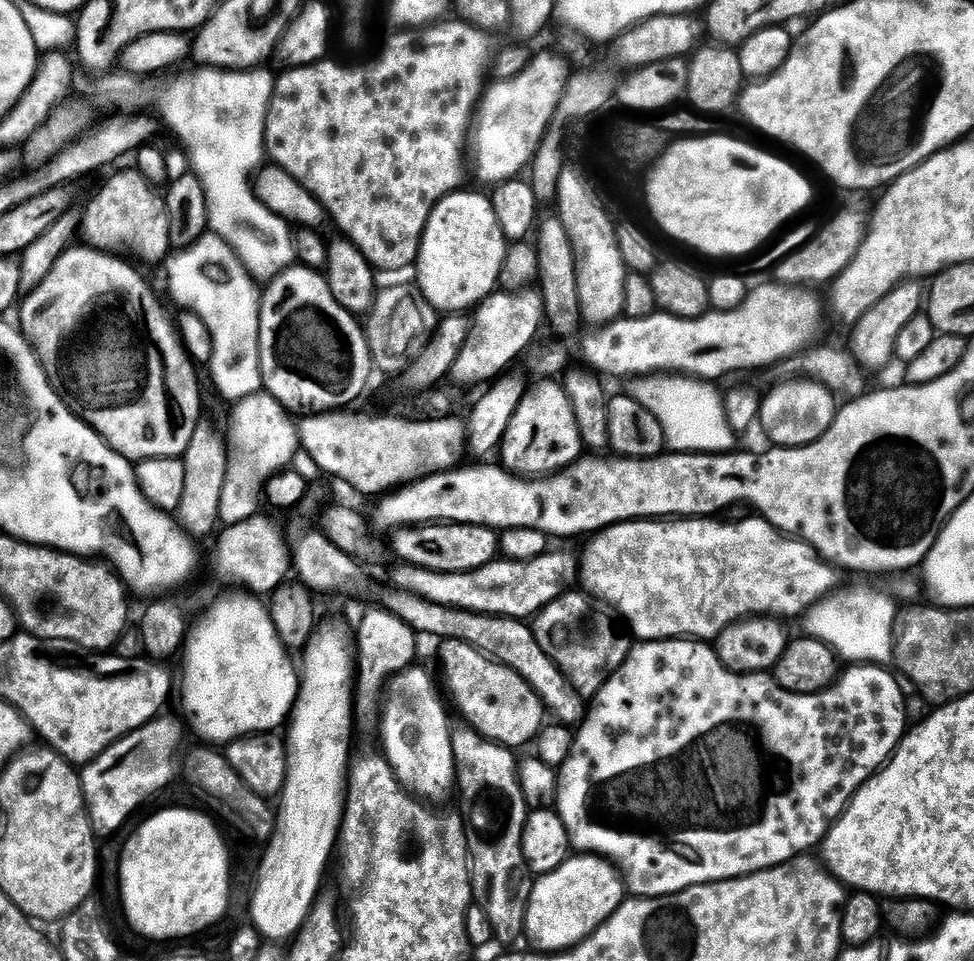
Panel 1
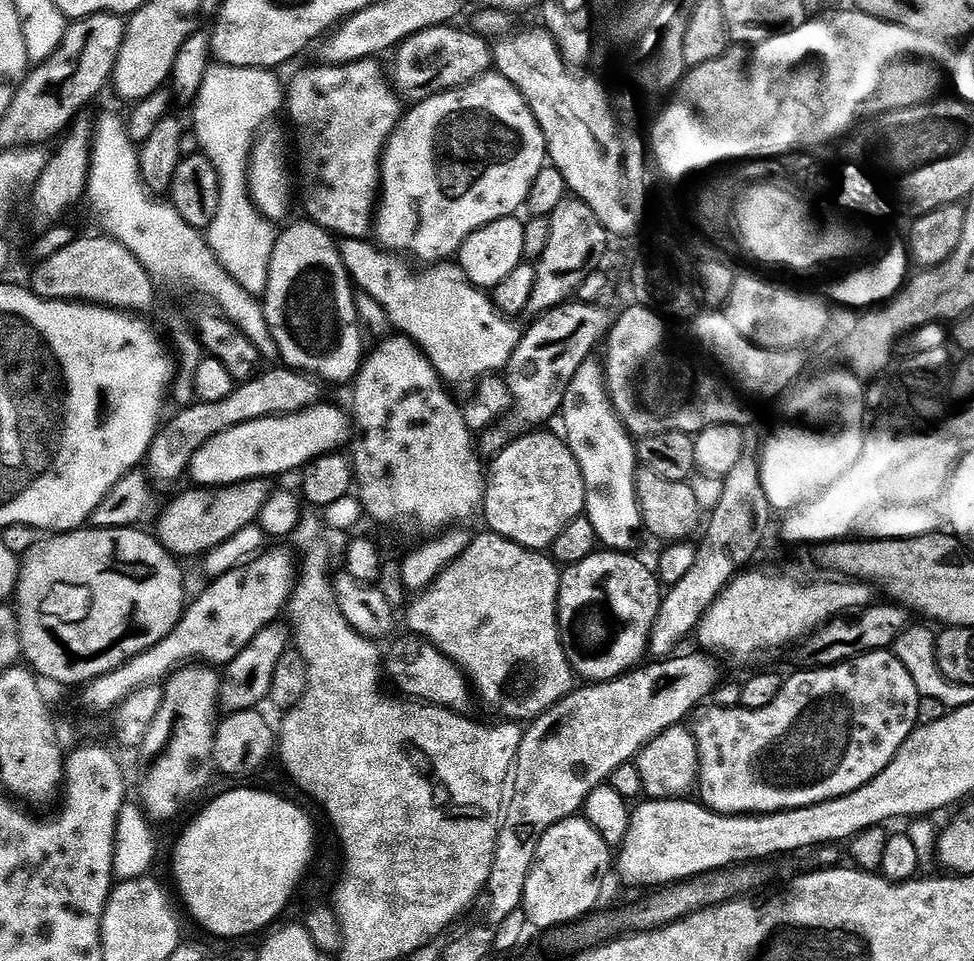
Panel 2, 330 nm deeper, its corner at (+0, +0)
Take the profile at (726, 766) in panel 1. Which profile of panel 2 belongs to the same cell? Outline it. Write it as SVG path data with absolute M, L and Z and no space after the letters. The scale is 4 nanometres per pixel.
M895 651L867 652L864 656L857 656L842 664L831 666L816 666L813 672L800 672L797 676L788 676L780 688L778 698L770 702L770 706L762 706L762 710L750 710L749 708L736 707L732 709L720 709L709 707L709 712L697 722L694 727L696 744L700 748L700 779L698 786L702 790L701 799L713 812L725 814L763 814L765 812L785 812L791 808L805 808L818 802L833 800L839 796L850 794L866 782L870 782L882 770L886 770L888 763L898 754L902 742L918 727L918 702L921 694L914 686L914 678L906 674L906 666L898 662Z

